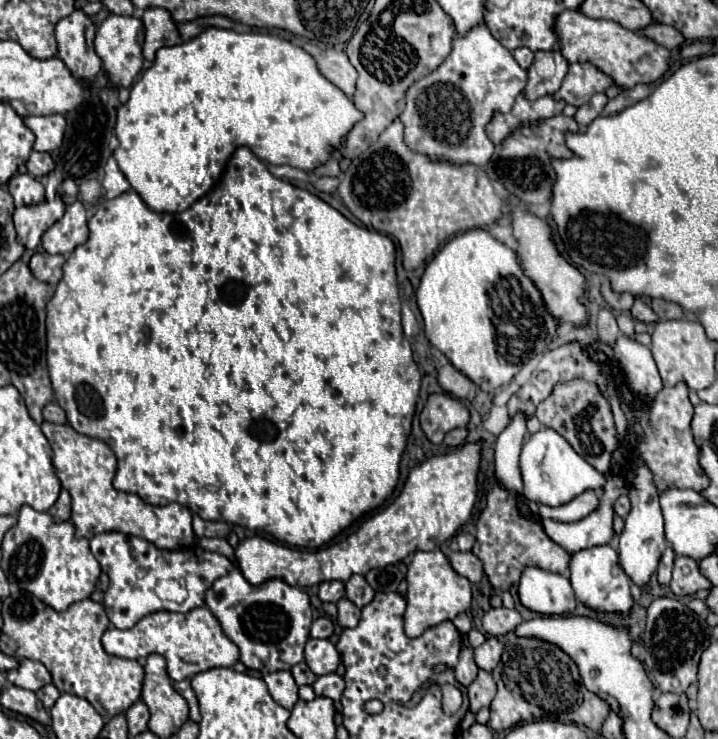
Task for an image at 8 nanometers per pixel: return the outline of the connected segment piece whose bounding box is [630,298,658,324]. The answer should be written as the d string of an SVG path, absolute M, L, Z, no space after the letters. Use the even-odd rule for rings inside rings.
M636 298L636 302L634 302L634 306L632 306L632 316L636 318L636 320L640 320L640 322L658 322L658 316L654 314L654 310L648 306L648 304L644 304L640 298Z

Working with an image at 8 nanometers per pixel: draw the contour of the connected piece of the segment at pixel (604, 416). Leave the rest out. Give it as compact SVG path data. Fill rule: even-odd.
M570 380L556 384L552 394L542 400L542 404L538 404L536 418L540 420L540 424L562 434L572 444L572 448L600 474L610 474L612 454L620 448L620 440L610 404L598 384L586 380Z

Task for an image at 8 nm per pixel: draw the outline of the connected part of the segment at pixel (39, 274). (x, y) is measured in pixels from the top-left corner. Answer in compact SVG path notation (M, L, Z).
M36 252L30 260L30 270L38 280L56 286L62 278L62 264L64 264L64 256L60 254L52 256L48 252Z

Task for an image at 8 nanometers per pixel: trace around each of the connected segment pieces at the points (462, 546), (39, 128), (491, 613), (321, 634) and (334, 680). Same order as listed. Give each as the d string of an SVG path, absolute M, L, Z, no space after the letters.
M458 532L450 540L450 550L454 550L454 552L468 552L468 550L472 550L472 546L474 546L474 536L464 534L464 532Z
M62 114L26 116L24 124L36 134L36 142L34 142L36 152L52 152L62 146L62 136L66 128L66 120Z
M502 606L502 608L492 608L484 614L482 628L486 634L502 636L512 632L520 622L522 622L522 616L516 610L508 610Z
M326 616L314 620L314 624L312 624L312 628L310 628L310 636L312 636L312 638L330 638L332 632L334 632L334 624L332 624L332 620L326 618Z
M324 674L324 676L318 676L318 680L314 682L314 692L316 696L326 696L326 698L332 698L334 702L338 702L342 698L342 692L344 692L344 680L342 676L338 674Z

